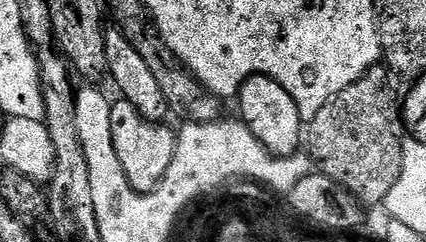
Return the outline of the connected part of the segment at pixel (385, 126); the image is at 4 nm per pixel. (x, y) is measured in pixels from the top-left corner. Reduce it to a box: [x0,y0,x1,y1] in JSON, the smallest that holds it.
[308,72,407,207]

